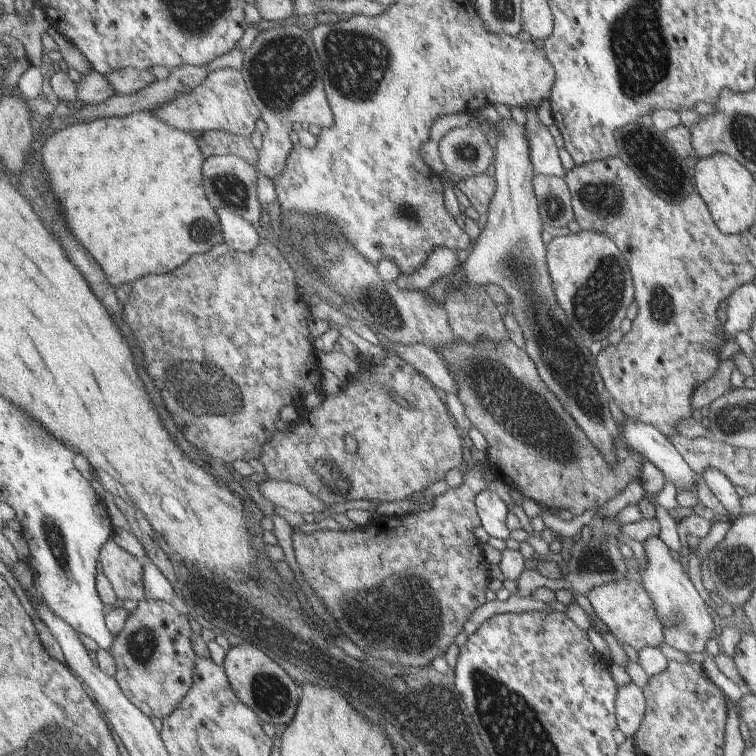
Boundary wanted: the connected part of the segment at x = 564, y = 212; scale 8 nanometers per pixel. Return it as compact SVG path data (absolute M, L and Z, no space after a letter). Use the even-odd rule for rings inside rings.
M536 173L532 189L538 204L538 215L545 229L563 228L574 218L570 192L563 178Z

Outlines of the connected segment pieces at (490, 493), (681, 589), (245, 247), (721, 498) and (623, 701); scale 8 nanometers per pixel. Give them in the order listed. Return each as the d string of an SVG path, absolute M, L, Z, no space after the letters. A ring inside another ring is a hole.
M491 488L482 490L476 498L477 514L480 517L481 526L489 536L506 540L509 538L509 530L505 526L507 516L506 504L499 499Z
M657 535L641 541L645 552L645 566L638 570L640 585L649 594L656 617L663 624L665 644L675 649L699 648L703 651L705 640L713 637L713 620L707 614L707 606L697 593L697 582L693 582L693 574L685 570L685 566L677 558L673 558L673 546L665 542L665 538Z
M223 207L217 208L215 212L223 241L227 246L241 252L252 251L255 248L259 238L250 222Z
M713 467L705 468L699 476L721 506L731 515L730 518L737 518L737 514L740 512L740 498L735 493L735 488L729 482L729 479Z
M632 681L621 687L615 698L617 728L624 736L632 737L642 723L646 703L641 688Z

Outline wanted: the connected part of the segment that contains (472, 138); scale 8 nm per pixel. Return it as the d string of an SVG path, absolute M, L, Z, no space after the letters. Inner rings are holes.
M477 125L454 127L437 144L443 172L454 181L485 173L493 160L490 136L482 135Z

